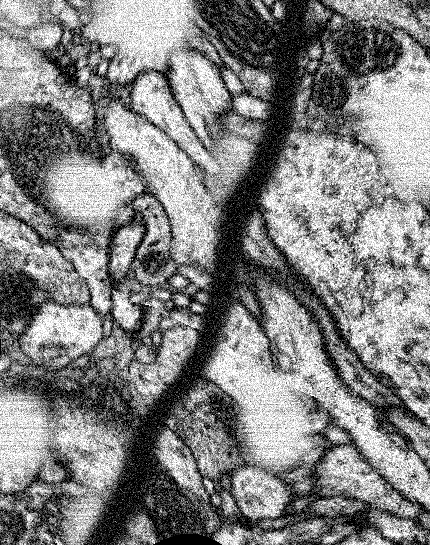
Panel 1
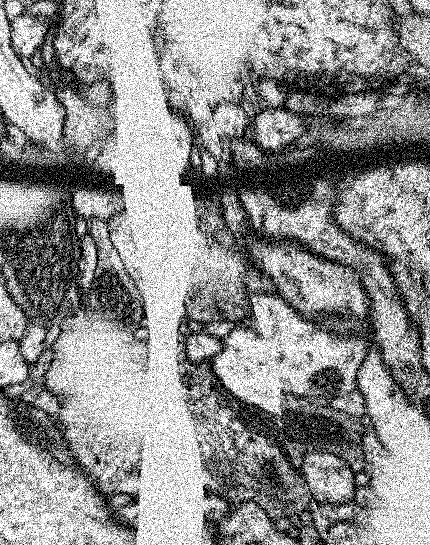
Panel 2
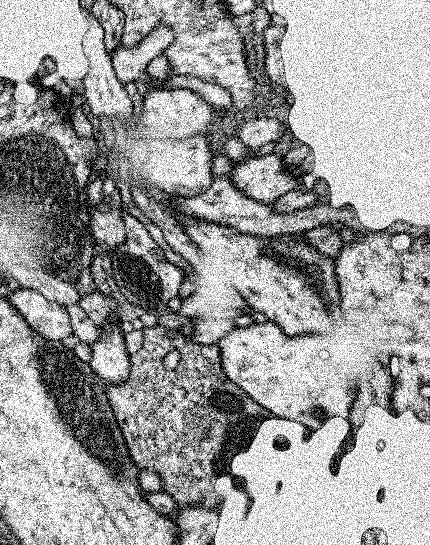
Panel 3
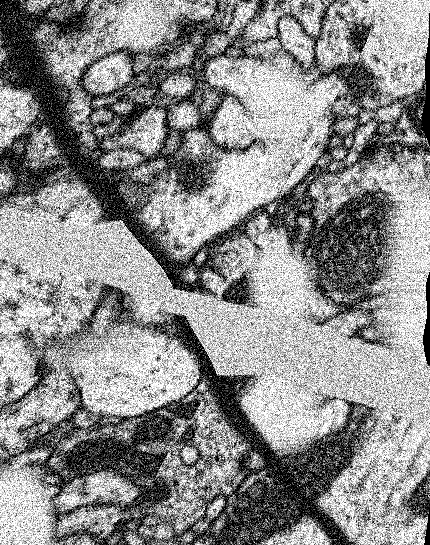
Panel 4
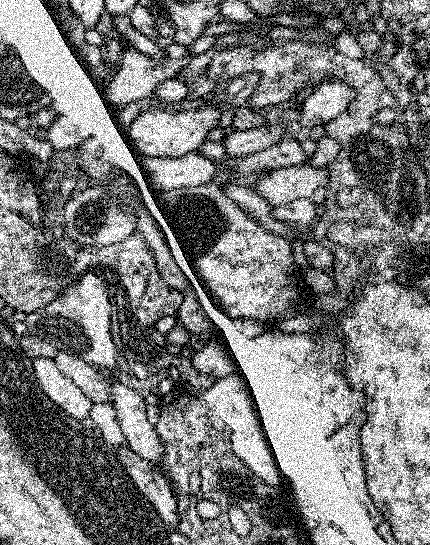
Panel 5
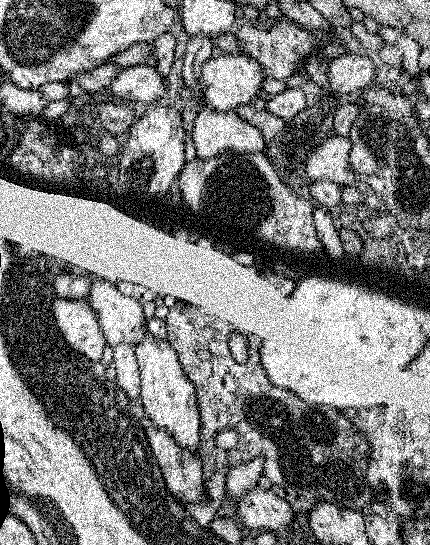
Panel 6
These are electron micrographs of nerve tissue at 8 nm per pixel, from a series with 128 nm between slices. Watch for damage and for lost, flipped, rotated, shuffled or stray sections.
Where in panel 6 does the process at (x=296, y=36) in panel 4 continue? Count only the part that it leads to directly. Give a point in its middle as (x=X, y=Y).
(x=202, y=11)

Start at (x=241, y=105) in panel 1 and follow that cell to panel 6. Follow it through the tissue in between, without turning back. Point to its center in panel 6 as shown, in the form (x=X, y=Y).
(x=284, y=107)

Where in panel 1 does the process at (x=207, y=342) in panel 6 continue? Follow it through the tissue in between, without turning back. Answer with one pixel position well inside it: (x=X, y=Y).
(x=216, y=433)

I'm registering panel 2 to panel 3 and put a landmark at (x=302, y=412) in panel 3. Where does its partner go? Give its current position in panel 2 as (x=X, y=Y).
(x=323, y=382)

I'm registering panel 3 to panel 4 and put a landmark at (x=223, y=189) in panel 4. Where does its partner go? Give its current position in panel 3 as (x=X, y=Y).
(x=192, y=213)

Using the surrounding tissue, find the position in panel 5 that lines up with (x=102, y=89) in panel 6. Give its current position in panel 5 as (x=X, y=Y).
(x=68, y=131)

